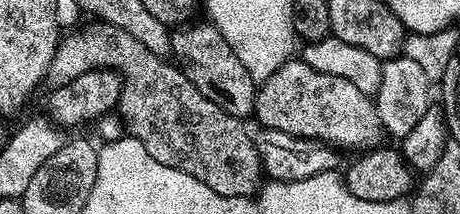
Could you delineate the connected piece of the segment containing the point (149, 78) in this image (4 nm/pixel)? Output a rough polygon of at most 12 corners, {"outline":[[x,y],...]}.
{"outline":[[102,20],[47,78],[123,79],[118,113],[153,160],[226,198],[264,177],[252,131],[174,61]]}

